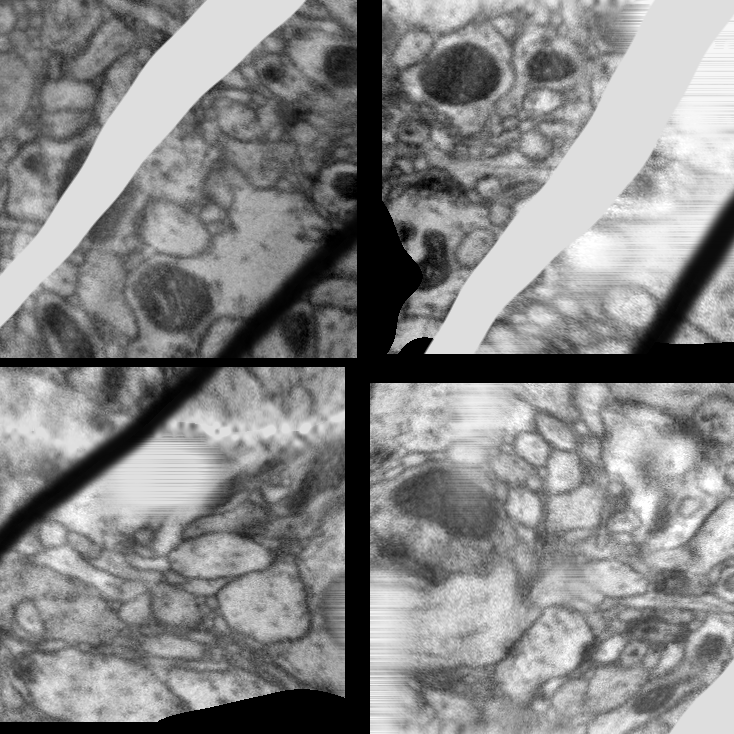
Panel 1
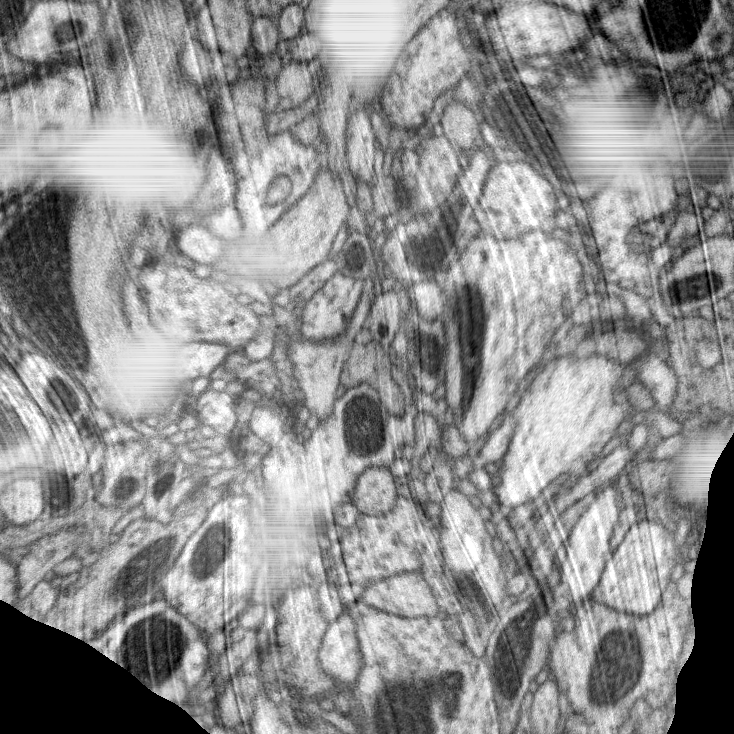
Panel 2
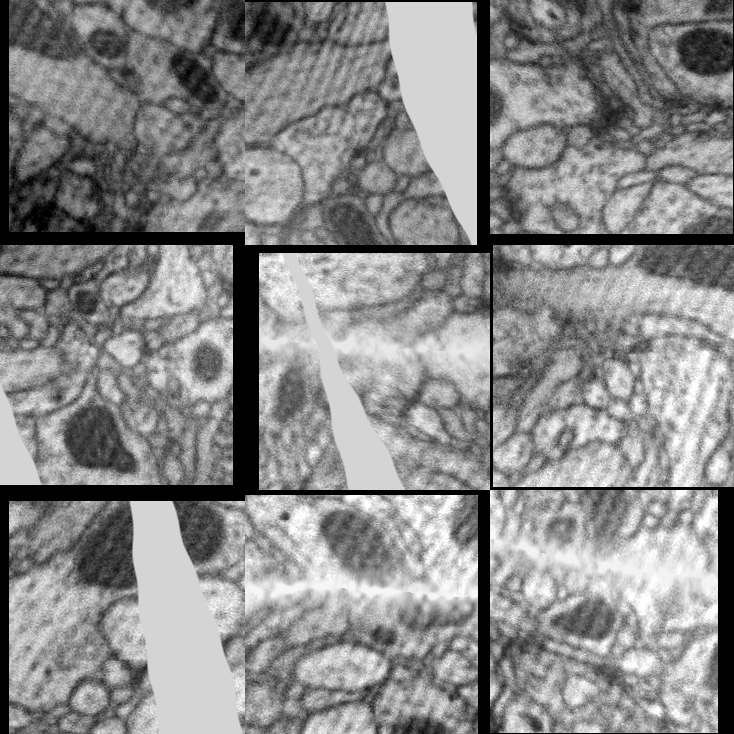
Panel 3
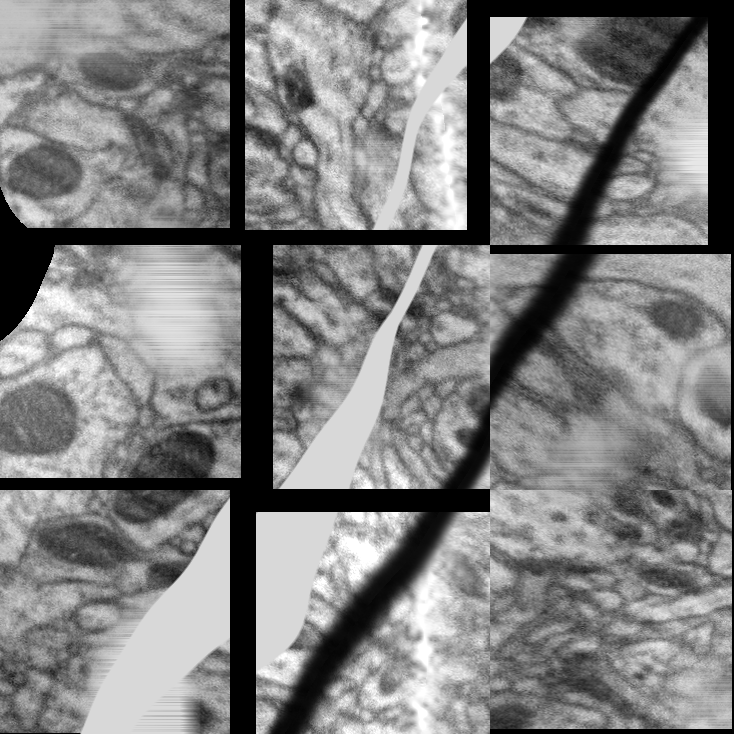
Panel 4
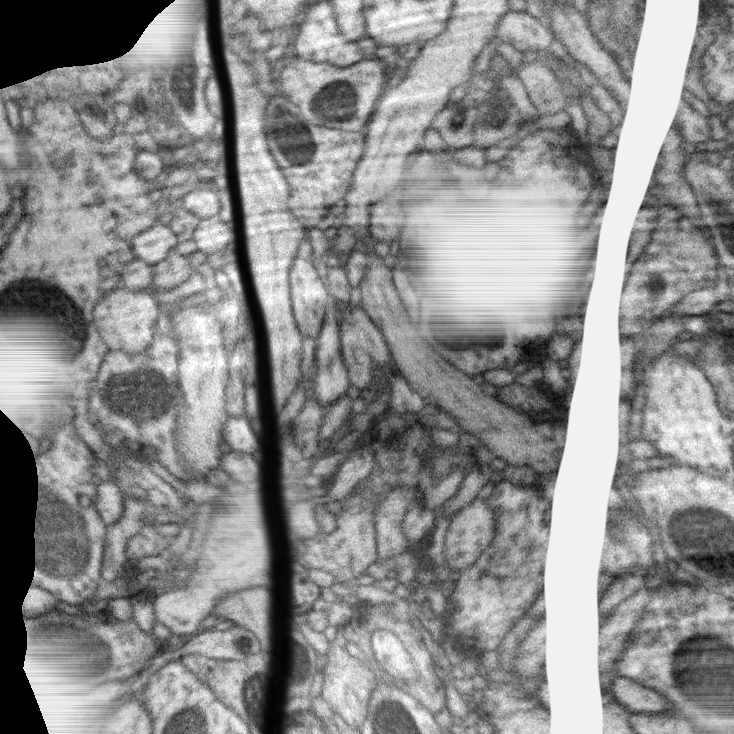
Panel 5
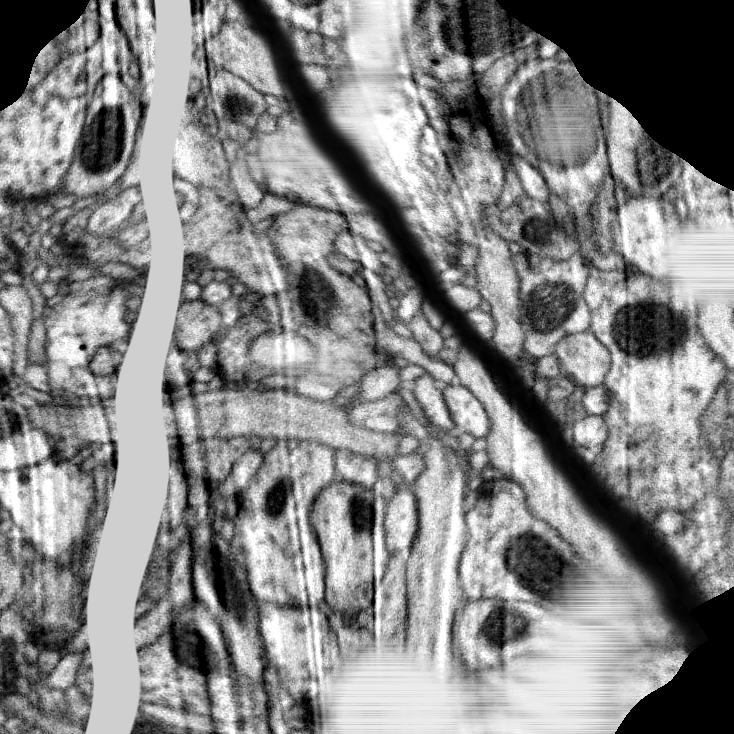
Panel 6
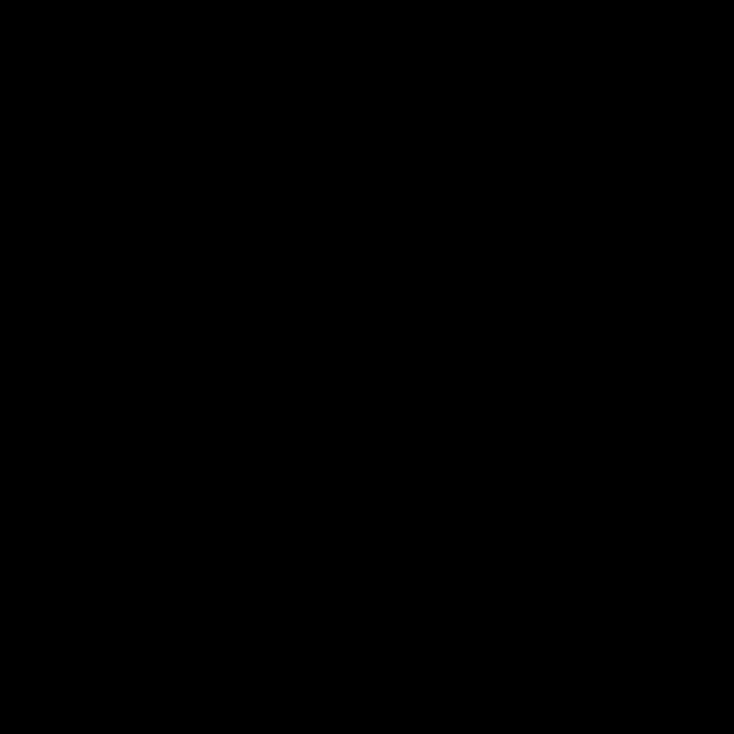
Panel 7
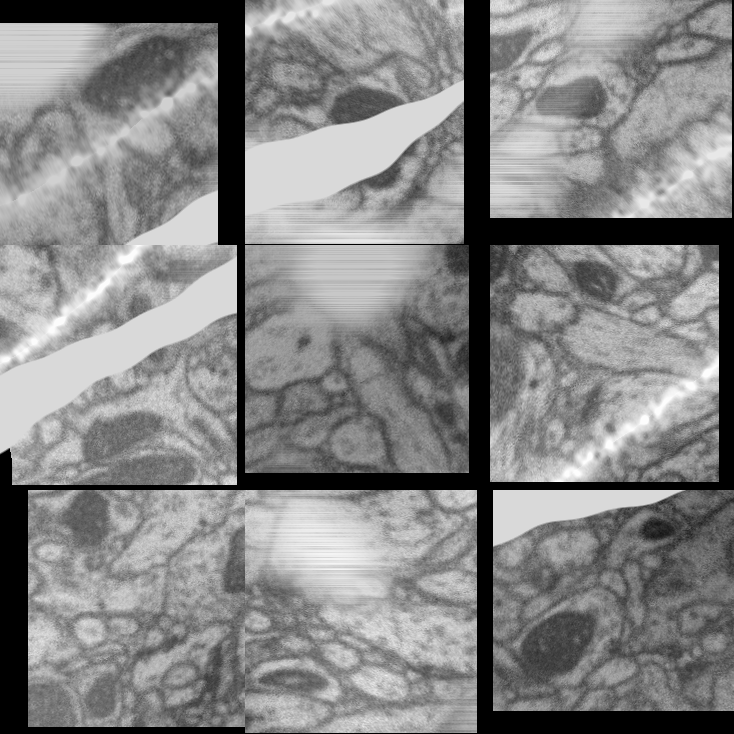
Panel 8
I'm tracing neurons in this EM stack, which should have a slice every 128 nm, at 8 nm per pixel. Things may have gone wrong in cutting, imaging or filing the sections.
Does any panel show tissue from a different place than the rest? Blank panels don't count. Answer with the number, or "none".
none

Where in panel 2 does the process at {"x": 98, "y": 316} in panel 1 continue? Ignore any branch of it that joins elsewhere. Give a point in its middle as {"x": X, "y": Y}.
{"x": 371, "y": 365}

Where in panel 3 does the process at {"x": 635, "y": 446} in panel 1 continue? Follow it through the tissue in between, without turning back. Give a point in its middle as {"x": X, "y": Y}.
{"x": 587, "y": 425}

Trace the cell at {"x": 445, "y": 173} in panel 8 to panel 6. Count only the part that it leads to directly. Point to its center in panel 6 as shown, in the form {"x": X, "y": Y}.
{"x": 14, "y": 300}

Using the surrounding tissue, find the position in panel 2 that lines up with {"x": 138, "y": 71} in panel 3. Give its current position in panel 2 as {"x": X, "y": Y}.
{"x": 80, "y": 431}

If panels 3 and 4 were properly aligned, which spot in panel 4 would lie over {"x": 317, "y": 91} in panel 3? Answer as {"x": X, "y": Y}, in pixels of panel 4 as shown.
{"x": 655, "y": 261}

